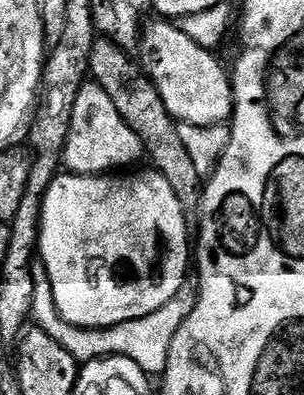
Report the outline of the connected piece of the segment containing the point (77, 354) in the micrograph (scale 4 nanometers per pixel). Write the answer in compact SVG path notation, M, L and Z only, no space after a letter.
M37 257L31 263L31 268L33 269L32 320L34 324L51 339L55 339L61 347L67 349L80 364L85 364L89 360L107 358L110 355L119 355L134 361L148 376L160 376L168 365L169 346L172 345L177 329L184 324L185 318L189 317L195 308L196 290L192 286L184 285L174 295L173 300L163 305L156 313L147 314L143 318L107 328L74 327L64 321L56 307L56 302L53 301L52 285L49 284L43 259Z

